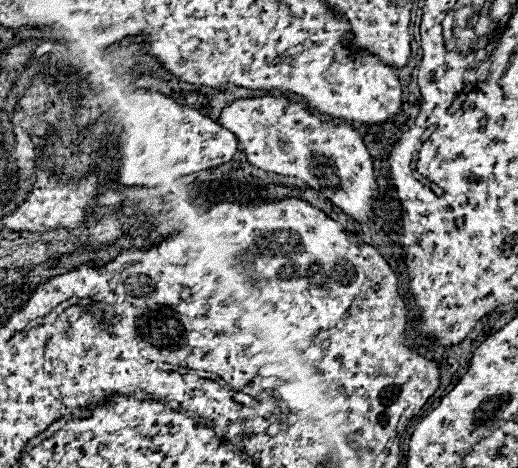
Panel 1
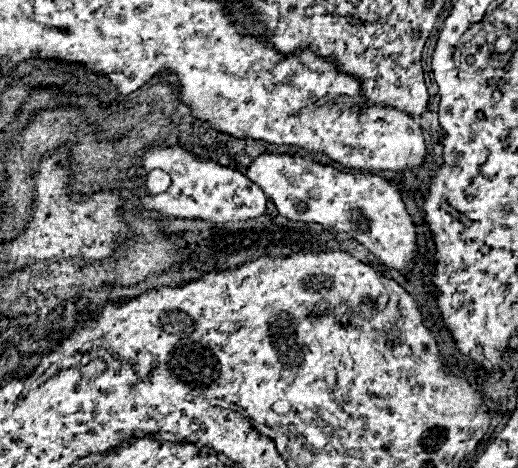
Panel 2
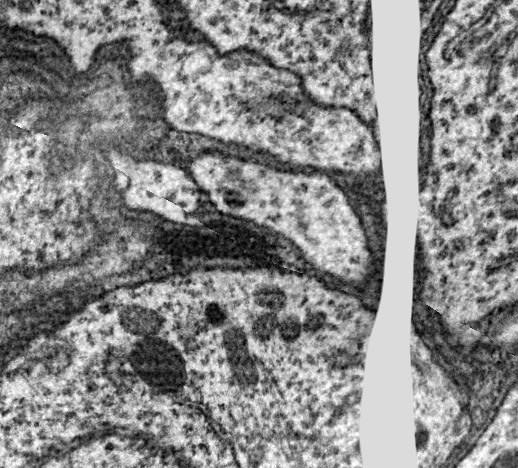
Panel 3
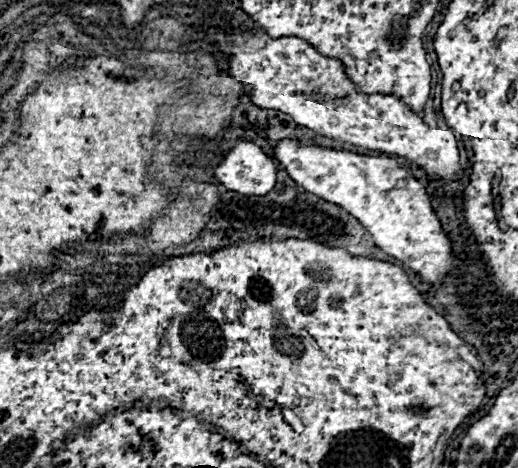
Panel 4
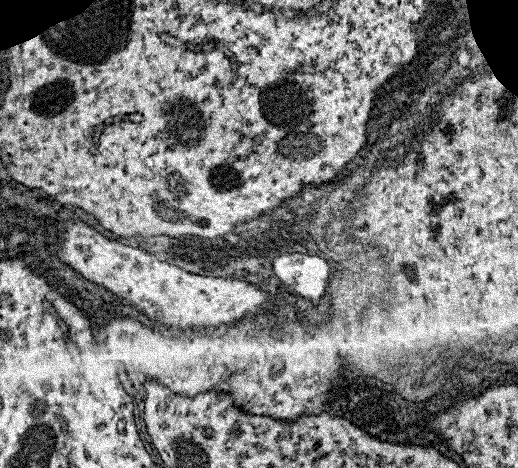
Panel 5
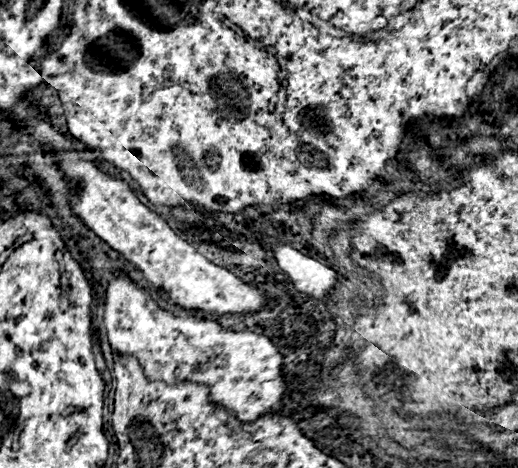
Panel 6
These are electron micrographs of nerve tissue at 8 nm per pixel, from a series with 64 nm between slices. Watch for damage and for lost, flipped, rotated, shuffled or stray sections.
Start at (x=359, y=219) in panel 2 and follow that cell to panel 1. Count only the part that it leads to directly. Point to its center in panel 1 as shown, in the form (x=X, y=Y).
(x=280, y=135)

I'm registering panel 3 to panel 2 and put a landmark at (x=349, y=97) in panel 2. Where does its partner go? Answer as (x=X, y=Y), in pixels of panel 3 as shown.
(x=293, y=89)

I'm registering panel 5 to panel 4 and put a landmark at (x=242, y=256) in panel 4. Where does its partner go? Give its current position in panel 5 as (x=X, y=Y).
(x=271, y=203)

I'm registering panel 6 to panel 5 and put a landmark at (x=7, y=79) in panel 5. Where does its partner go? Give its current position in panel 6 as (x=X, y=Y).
(x=74, y=29)

